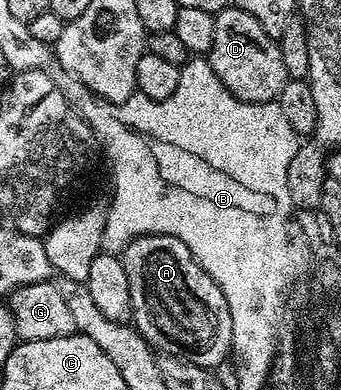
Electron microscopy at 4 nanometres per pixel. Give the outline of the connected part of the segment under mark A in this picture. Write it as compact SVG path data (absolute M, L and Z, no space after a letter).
M142 235L123 250L121 258L125 277L129 277L133 326L151 348L208 369L215 369L226 355L232 354L225 293L201 269L185 241L168 235Z

